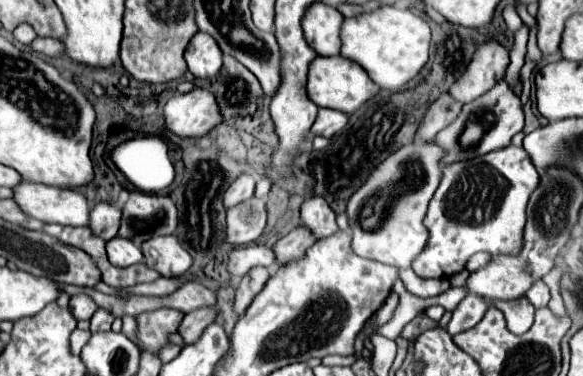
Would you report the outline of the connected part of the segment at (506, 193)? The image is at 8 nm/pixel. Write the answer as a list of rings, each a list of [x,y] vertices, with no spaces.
[[[509,145],[471,161],[443,167],[443,179],[435,191],[423,219],[429,239],[415,257],[411,269],[423,279],[449,279],[465,269],[471,255],[489,251],[491,255],[513,255],[523,247],[523,227],[527,199],[539,185],[535,165],[523,147]]]

